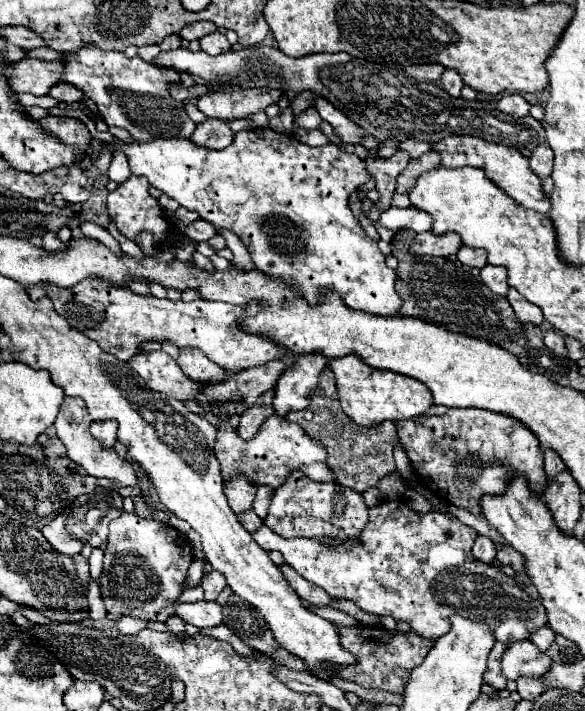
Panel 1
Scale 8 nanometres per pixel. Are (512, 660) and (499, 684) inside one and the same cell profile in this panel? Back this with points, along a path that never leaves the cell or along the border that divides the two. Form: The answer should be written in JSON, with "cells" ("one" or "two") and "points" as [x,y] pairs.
{"cells":"two","points":[[508,645],[508,649],[506,650],[506,652],[504,652],[504,655],[502,656],[501,665],[504,676],[506,676],[506,678],[509,680]]}

